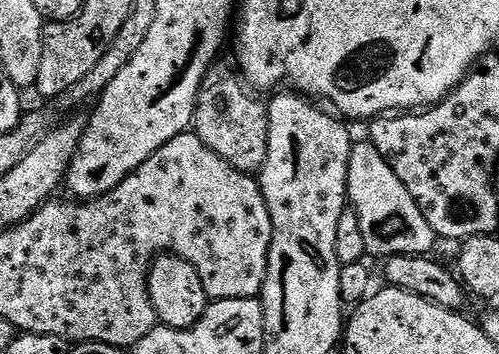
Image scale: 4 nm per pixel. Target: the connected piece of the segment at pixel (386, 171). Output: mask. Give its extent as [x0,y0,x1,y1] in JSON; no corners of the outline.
[347,142,437,257]

